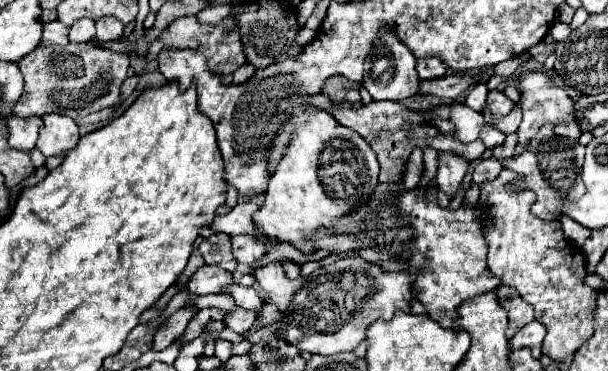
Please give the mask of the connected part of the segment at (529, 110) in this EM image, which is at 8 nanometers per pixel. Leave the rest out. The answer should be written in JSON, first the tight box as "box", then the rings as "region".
{"box":[518,71,580,145],"region":[[[528,71],[518,75],[520,87],[522,87],[522,99],[520,99],[520,107],[522,107],[522,123],[518,127],[518,141],[520,145],[526,145],[544,123],[552,123],[556,129],[556,135],[560,137],[570,137],[570,139],[578,139],[580,137],[580,127],[574,121],[572,115],[572,99],[566,95],[566,89],[556,87],[550,77],[546,73],[538,73],[538,71]]]}

